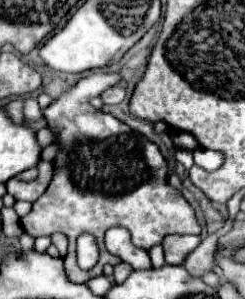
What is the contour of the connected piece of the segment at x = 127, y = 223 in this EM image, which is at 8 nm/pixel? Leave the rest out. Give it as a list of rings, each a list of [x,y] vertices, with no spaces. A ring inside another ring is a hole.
[[[72,89],[62,93],[56,101],[52,101],[44,109],[44,117],[48,119],[48,127],[56,133],[54,143],[58,145],[58,153],[52,161],[54,177],[52,177],[48,189],[44,191],[44,195],[34,201],[32,211],[22,219],[22,227],[32,237],[40,237],[46,233],[56,233],[56,231],[60,231],[68,237],[68,255],[64,257],[64,271],[72,283],[84,283],[90,277],[102,275],[102,267],[106,263],[110,263],[110,265],[118,263],[118,257],[108,253],[104,247],[104,233],[106,233],[106,229],[110,229],[114,225],[126,227],[132,235],[132,243],[142,249],[150,249],[152,245],[158,245],[162,241],[162,237],[168,233],[200,235],[200,225],[196,221],[194,209],[166,181],[168,165],[166,165],[158,145],[148,141],[144,135],[132,131],[128,125],[124,125],[116,117],[94,109],[88,99],[74,97]],[[80,233],[92,233],[100,247],[100,259],[98,259],[96,267],[92,267],[90,271],[82,271],[76,265],[74,249],[76,249],[76,237]]]

